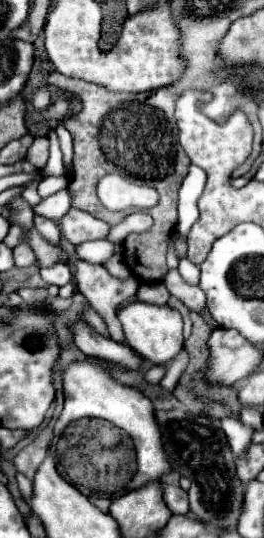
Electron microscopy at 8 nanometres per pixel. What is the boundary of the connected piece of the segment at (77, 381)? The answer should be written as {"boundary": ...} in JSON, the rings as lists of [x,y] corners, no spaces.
{"boundary":[[[76,361],[70,363],[68,369],[64,371],[64,409],[60,413],[60,417],[55,422],[53,428],[53,439],[51,445],[55,445],[64,431],[64,427],[70,421],[82,419],[82,417],[100,417],[106,419],[110,423],[114,423],[120,429],[126,429],[126,433],[130,433],[134,447],[136,447],[136,475],[132,477],[128,489],[140,489],[152,481],[160,481],[164,475],[168,475],[172,471],[170,459],[166,457],[164,451],[164,443],[160,437],[160,429],[158,423],[154,419],[154,405],[150,403],[148,397],[144,397],[140,391],[126,387],[118,381],[114,381],[100,365],[90,363],[90,361]]]}

